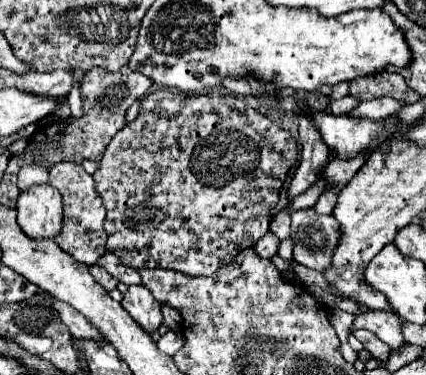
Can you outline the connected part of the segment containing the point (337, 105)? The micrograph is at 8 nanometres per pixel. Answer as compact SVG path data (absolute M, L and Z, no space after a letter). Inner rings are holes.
M345 96L345 98L339 98L339 100L329 100L329 108L333 110L333 114L349 114L357 104L359 104L359 100L355 100L353 96Z

